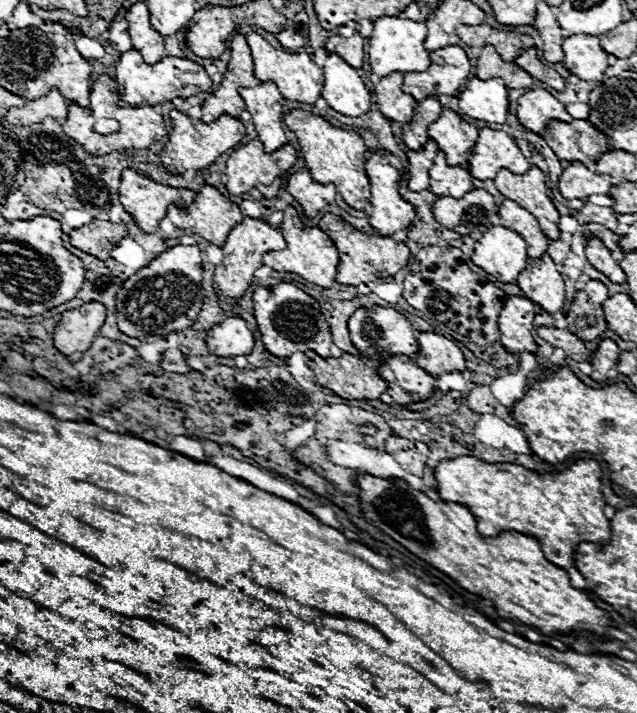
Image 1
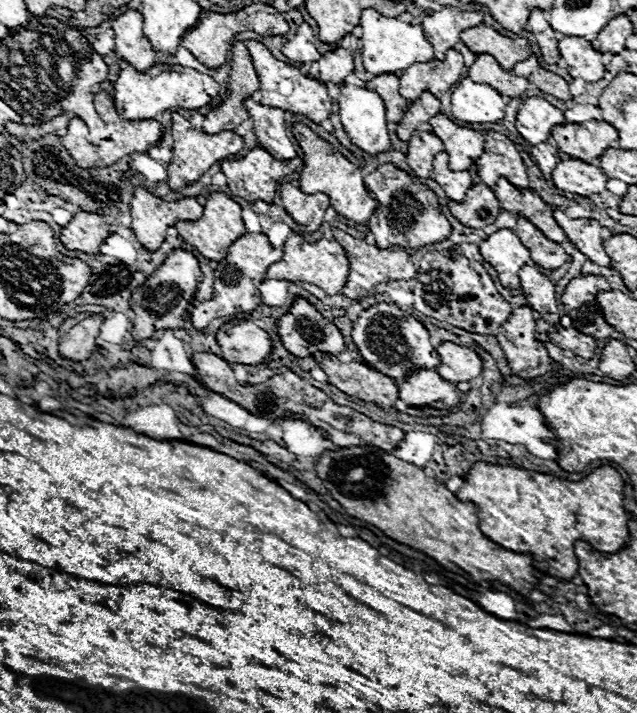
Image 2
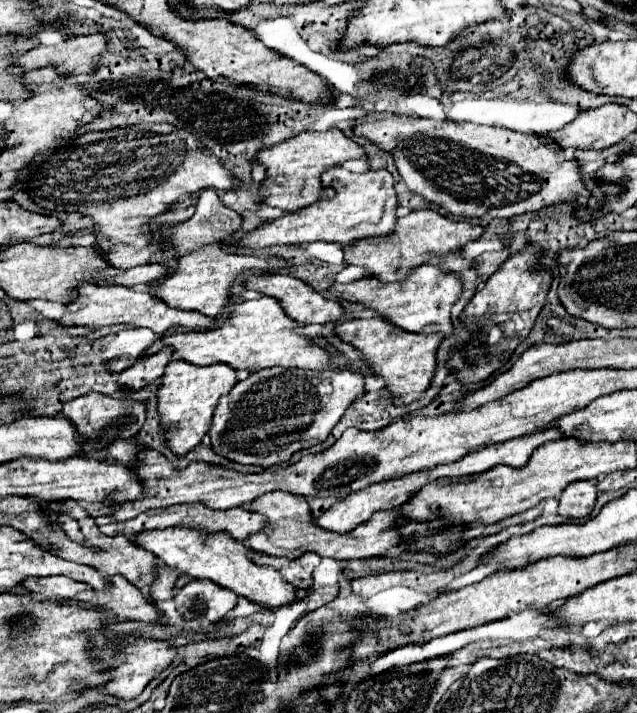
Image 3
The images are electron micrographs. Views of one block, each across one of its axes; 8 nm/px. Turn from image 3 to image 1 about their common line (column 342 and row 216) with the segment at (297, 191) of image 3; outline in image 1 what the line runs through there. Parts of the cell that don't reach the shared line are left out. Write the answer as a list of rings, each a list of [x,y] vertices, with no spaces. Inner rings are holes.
[[[134,168],[122,172],[118,194],[120,204],[134,216],[142,232],[156,232],[158,222],[170,204],[184,208],[190,206],[196,196],[194,190],[164,186],[146,176],[140,176]]]

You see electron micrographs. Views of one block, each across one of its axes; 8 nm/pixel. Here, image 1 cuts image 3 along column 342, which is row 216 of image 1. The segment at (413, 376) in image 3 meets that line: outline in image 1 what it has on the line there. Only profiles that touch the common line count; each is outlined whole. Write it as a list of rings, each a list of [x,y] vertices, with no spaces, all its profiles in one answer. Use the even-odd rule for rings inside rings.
[[[326,212],[322,216],[322,220],[318,222],[318,228],[328,232],[328,236],[332,238],[332,242],[336,244],[338,252],[340,252],[340,262],[338,262],[338,272],[336,272],[336,282],[340,284],[368,284],[374,282],[374,278],[386,278],[386,276],[394,276],[396,272],[400,272],[402,268],[408,266],[410,260],[410,248],[404,242],[396,242],[394,238],[388,236],[378,236],[378,234],[364,234],[358,232],[356,228],[352,228],[348,222],[340,220],[338,216]]]

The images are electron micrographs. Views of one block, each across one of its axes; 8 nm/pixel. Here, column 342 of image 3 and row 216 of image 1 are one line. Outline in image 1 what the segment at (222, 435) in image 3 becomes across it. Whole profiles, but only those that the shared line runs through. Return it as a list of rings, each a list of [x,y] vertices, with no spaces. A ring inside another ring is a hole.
[[[384,148],[370,150],[368,160],[366,160],[366,172],[368,172],[368,178],[370,178],[370,194],[372,194],[370,196],[370,204],[372,204],[370,224],[382,236],[392,236],[394,232],[408,228],[410,222],[416,218],[416,212],[414,212],[412,204],[408,204],[406,200],[402,200],[402,196],[398,194],[400,170],[402,170],[402,162],[394,154],[390,154]]]

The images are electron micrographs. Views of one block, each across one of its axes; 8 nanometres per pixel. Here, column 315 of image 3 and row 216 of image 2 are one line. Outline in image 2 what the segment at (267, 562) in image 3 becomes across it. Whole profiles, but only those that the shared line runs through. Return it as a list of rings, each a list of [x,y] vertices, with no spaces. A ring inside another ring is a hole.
[[[550,206],[556,222],[564,228],[566,236],[574,242],[574,246],[586,254],[592,262],[600,264],[600,266],[610,266],[610,258],[604,252],[602,246],[602,226],[598,220],[592,218],[568,218],[562,210],[558,210],[556,206]]]

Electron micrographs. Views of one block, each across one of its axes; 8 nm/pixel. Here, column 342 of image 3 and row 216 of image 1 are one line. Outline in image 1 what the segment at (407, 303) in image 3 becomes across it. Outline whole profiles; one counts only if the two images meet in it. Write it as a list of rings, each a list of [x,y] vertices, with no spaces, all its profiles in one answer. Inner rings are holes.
[[[288,206],[284,210],[284,220],[280,224],[280,232],[288,244],[286,250],[268,252],[268,256],[264,256],[264,260],[262,260],[262,264],[276,272],[292,272],[322,288],[330,288],[336,280],[336,268],[338,268],[338,250],[336,250],[334,242],[320,228],[304,226],[296,208],[292,208],[292,206]]]

